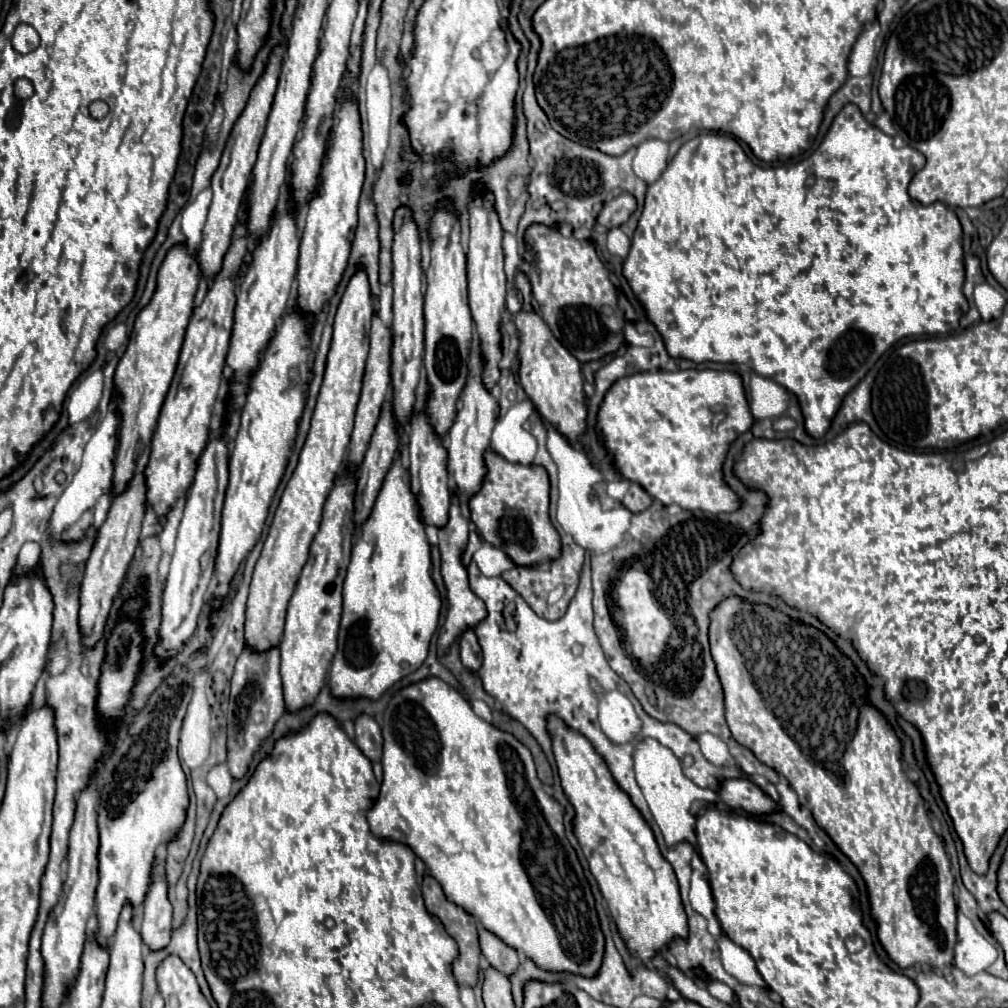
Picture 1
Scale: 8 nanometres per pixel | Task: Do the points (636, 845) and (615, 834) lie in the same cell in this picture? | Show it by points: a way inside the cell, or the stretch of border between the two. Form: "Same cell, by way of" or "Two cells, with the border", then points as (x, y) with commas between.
Same cell, by way of (623, 846)

